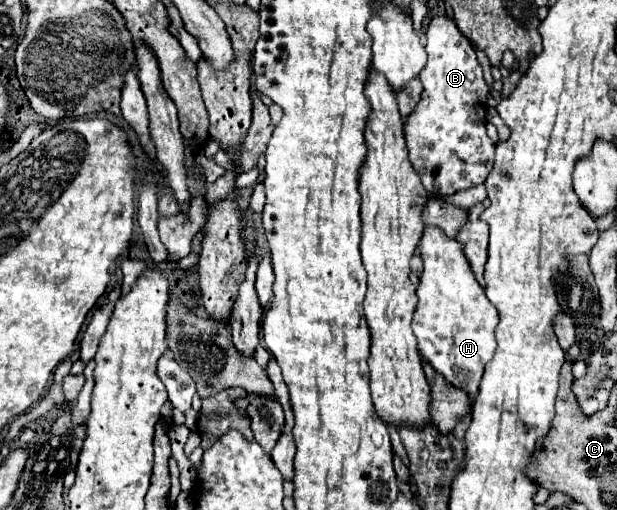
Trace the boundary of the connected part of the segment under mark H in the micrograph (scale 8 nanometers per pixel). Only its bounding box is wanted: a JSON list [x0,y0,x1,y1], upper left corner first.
[413,227,499,397]

